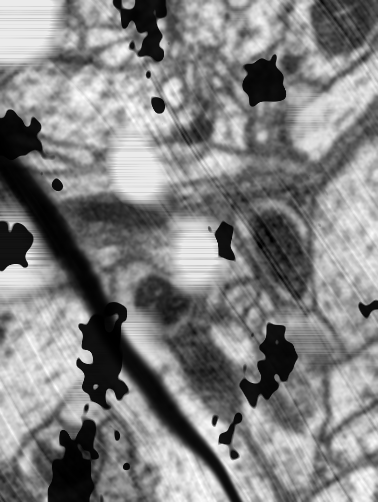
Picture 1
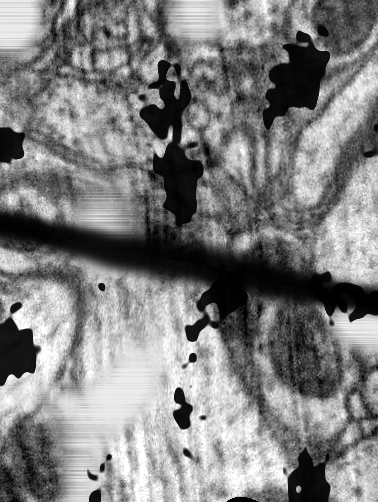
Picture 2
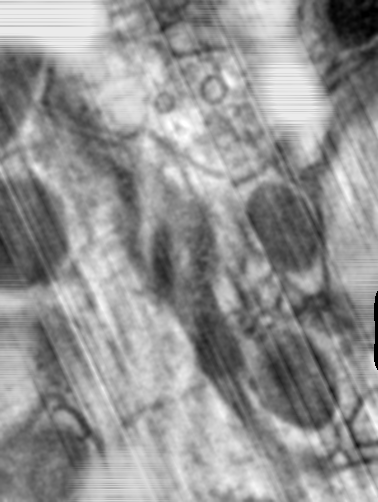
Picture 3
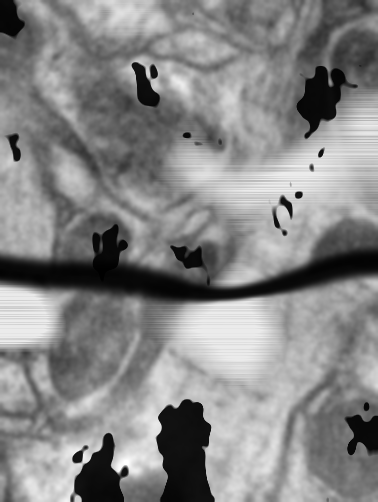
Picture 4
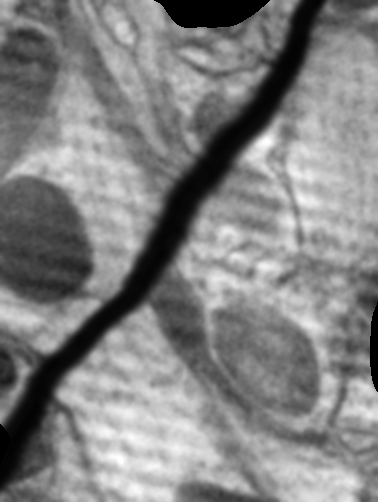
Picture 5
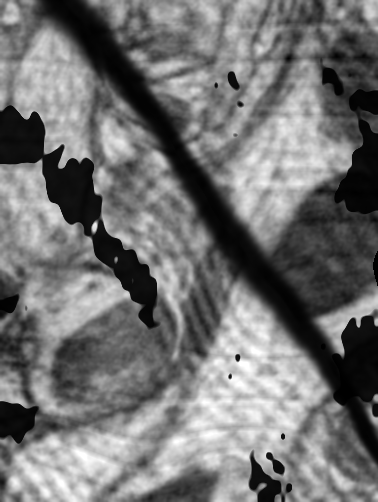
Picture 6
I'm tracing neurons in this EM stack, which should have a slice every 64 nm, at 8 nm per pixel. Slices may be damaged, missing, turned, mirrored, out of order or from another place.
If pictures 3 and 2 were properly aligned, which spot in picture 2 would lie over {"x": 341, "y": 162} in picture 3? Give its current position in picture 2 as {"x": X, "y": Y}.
{"x": 337, "y": 204}

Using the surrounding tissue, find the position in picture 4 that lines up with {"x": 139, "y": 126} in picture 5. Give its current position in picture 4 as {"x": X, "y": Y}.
{"x": 262, "y": 153}

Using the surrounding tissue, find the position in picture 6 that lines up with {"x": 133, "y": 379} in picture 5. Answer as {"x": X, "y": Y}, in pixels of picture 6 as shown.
{"x": 244, "y": 382}

